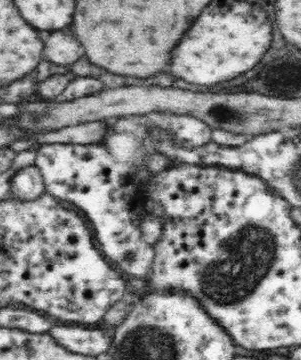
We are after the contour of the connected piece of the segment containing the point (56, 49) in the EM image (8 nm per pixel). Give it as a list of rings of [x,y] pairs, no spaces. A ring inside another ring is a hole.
[[[69,29],[65,31],[57,31],[57,33],[51,33],[49,39],[45,41],[45,59],[59,65],[59,67],[69,67],[73,65],[75,61],[79,61],[83,55],[83,49],[79,47],[79,43],[71,37]]]

